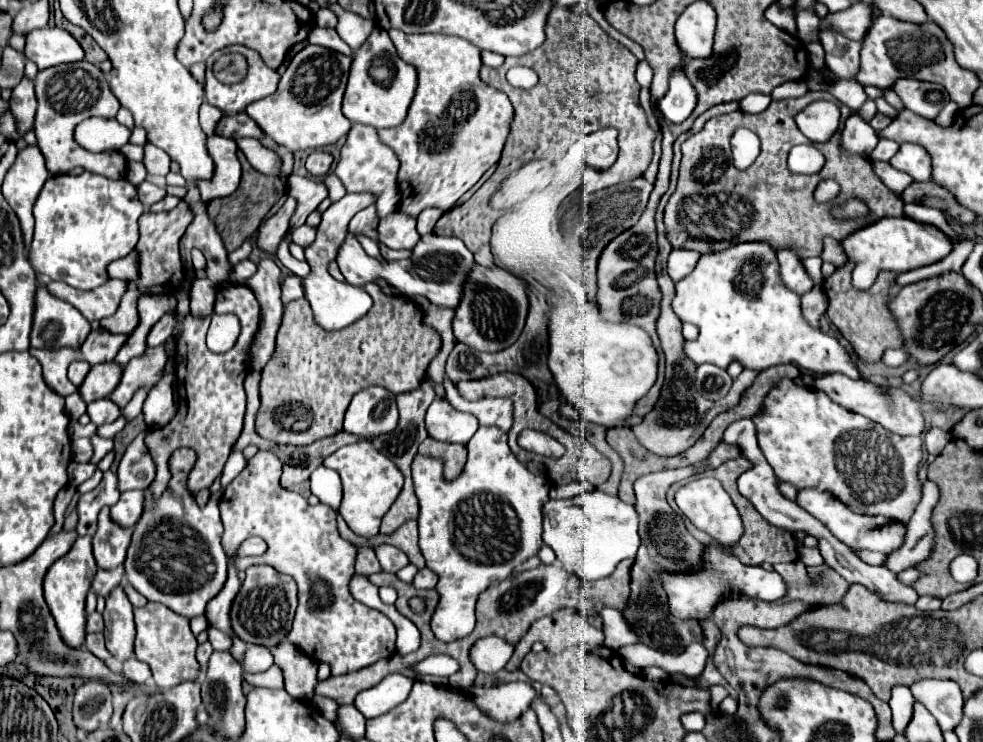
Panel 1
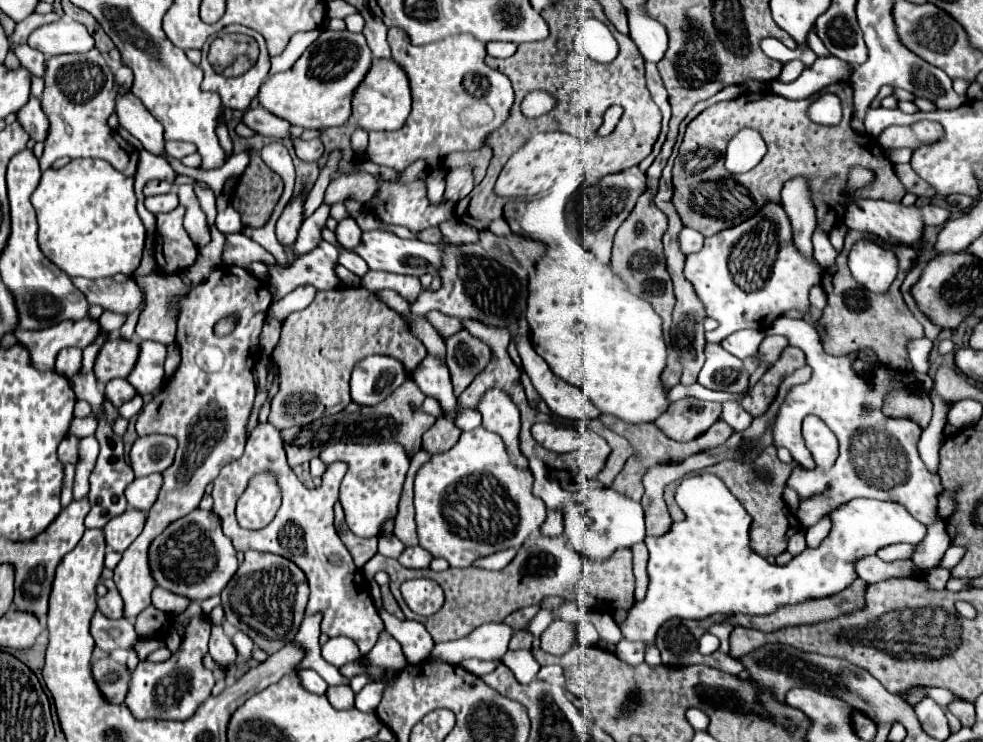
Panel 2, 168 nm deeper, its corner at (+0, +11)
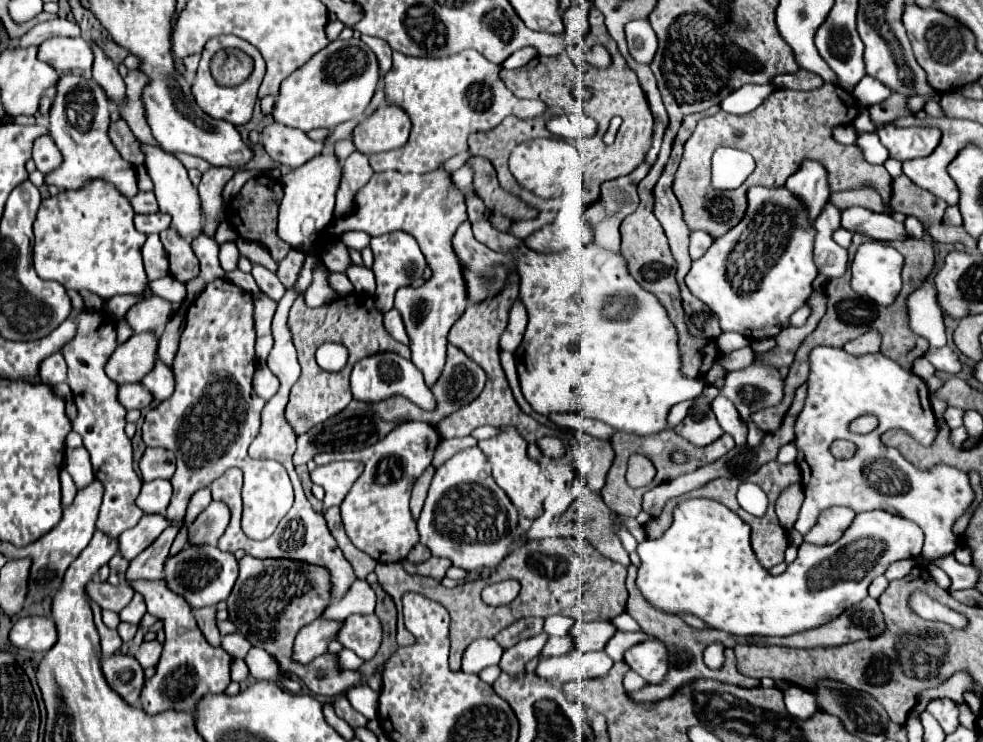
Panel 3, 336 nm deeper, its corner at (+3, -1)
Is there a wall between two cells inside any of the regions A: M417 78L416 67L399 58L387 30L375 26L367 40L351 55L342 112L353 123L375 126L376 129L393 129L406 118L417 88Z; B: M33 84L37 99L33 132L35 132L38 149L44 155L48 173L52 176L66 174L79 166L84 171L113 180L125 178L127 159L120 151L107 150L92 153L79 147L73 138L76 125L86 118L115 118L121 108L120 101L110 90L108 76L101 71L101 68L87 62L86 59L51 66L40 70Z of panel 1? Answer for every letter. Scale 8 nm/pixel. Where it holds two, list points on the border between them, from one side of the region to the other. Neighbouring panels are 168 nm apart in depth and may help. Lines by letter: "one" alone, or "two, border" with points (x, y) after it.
A: one
B: one

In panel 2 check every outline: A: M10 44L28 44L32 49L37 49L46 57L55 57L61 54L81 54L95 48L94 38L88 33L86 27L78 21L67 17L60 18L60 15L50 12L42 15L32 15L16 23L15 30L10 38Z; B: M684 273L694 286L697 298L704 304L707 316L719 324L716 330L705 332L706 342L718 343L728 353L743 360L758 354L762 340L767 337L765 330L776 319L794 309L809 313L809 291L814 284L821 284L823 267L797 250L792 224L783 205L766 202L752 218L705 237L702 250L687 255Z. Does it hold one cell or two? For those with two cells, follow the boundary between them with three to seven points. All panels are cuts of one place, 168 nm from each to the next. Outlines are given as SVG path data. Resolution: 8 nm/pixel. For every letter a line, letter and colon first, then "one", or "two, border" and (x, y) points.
A: two, border (60, 19), (38, 26), (27, 37), (27, 43)
B: two, border (764, 330), (740, 329), (732, 332), (719, 344)

